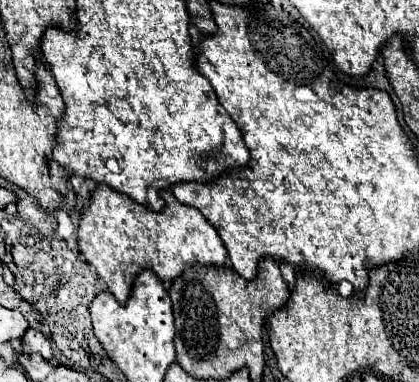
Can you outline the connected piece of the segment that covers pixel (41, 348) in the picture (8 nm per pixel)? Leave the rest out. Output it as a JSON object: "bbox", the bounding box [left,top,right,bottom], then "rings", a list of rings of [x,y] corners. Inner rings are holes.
{"bbox":[21,328,53,360],"rings":[[[27,328],[25,334],[23,334],[23,338],[21,338],[21,352],[23,354],[41,354],[45,360],[53,358],[49,340],[41,332],[37,332],[33,328]]]}

